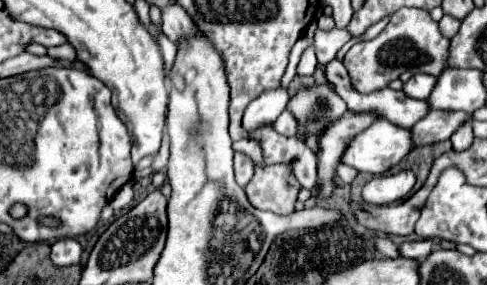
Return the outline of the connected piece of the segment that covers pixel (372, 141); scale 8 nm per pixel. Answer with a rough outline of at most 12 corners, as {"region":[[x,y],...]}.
{"region":[[380,119],[342,163],[380,175],[412,149],[410,129]]}

